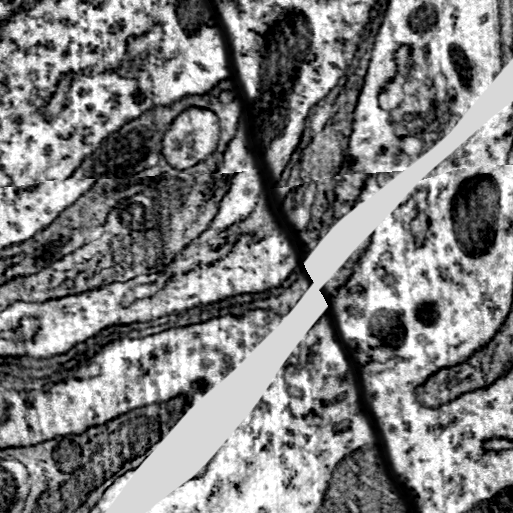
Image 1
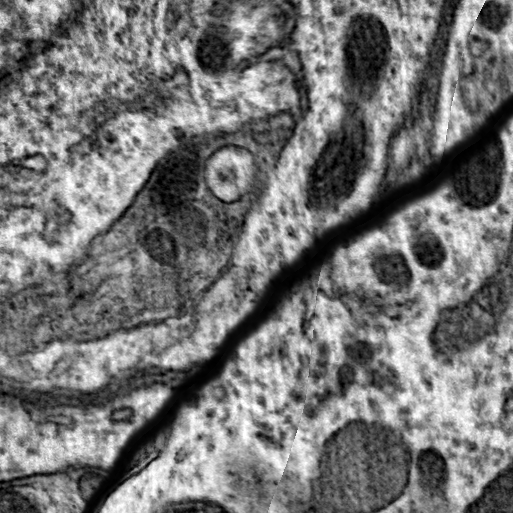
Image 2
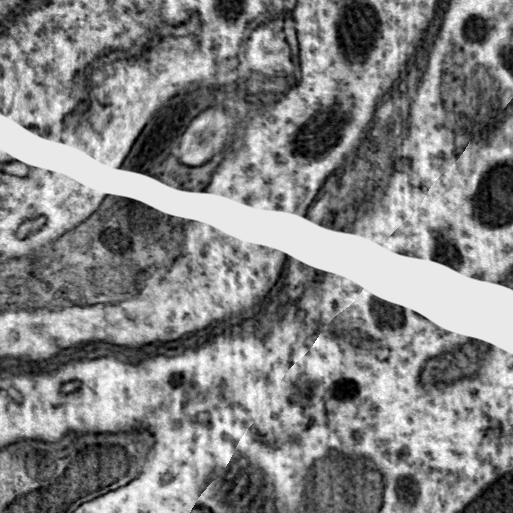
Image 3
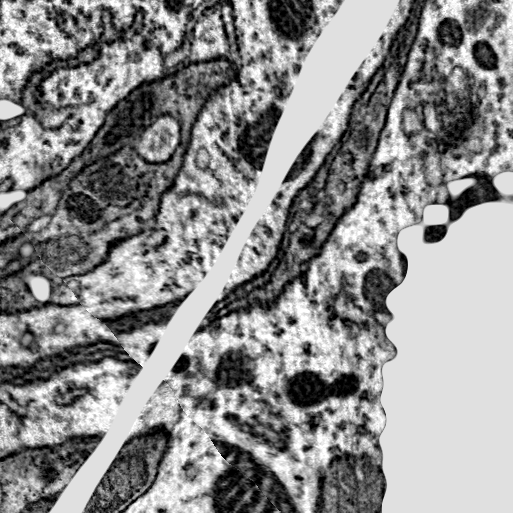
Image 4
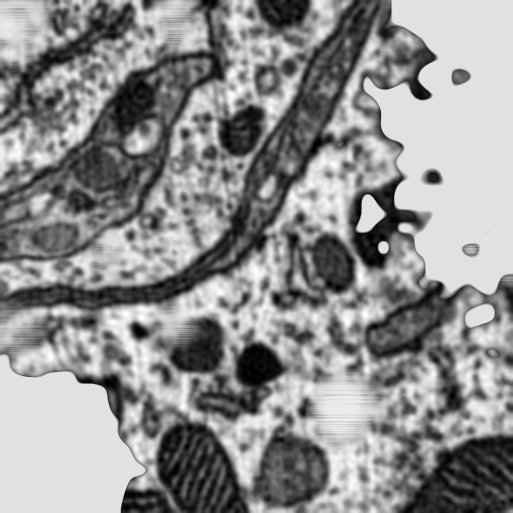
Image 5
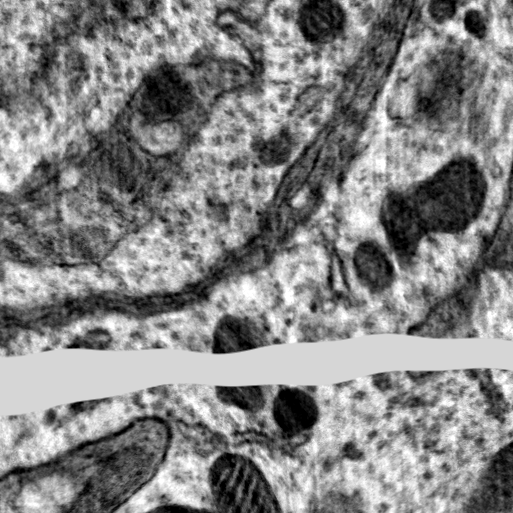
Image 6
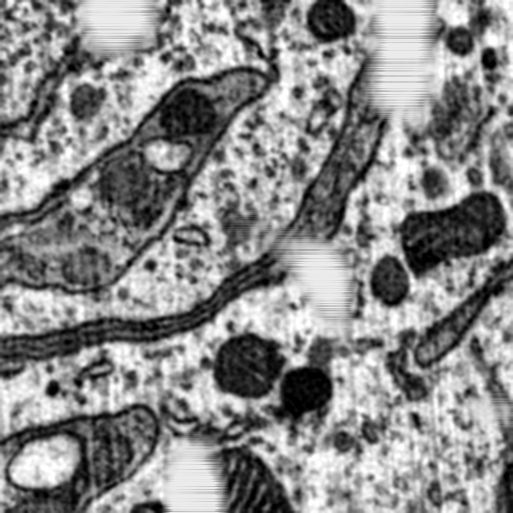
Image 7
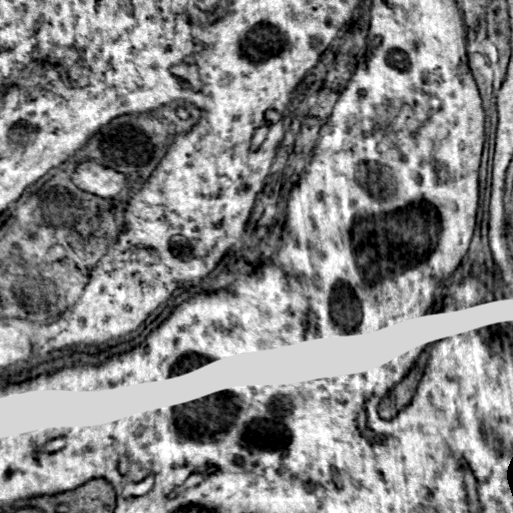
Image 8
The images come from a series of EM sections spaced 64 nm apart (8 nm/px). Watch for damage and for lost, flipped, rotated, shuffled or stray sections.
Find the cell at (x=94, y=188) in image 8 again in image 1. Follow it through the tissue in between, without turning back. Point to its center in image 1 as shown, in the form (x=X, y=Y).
(x=194, y=137)

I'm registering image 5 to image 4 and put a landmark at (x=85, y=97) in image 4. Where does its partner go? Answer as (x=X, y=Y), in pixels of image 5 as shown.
(x=83, y=96)

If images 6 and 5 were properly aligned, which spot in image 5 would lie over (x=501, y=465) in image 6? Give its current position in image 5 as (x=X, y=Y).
(x=456, y=465)

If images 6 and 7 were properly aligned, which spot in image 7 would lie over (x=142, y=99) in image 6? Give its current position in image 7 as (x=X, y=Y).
(x=158, y=126)

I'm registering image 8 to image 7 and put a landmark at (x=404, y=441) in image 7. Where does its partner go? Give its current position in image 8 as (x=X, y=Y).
(x=371, y=494)

